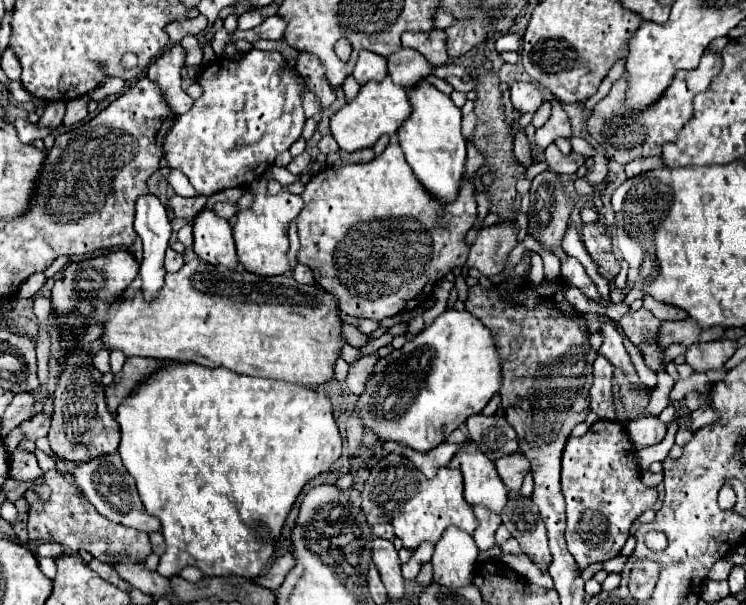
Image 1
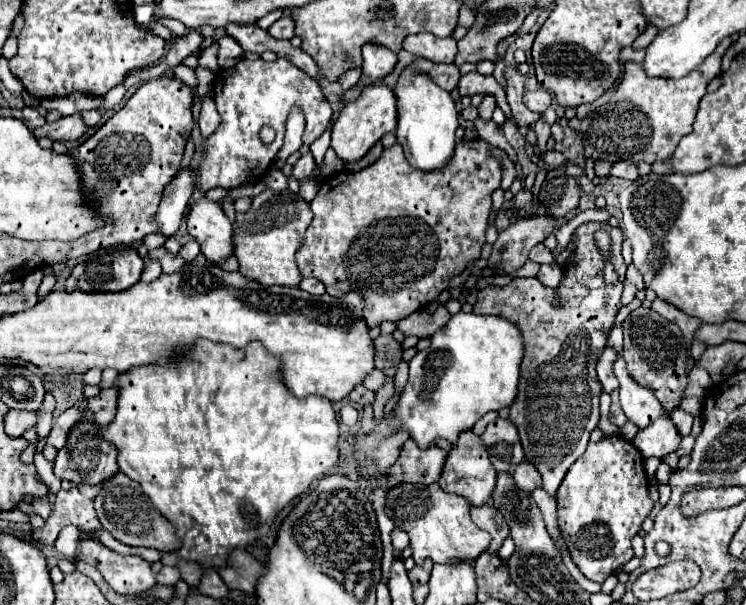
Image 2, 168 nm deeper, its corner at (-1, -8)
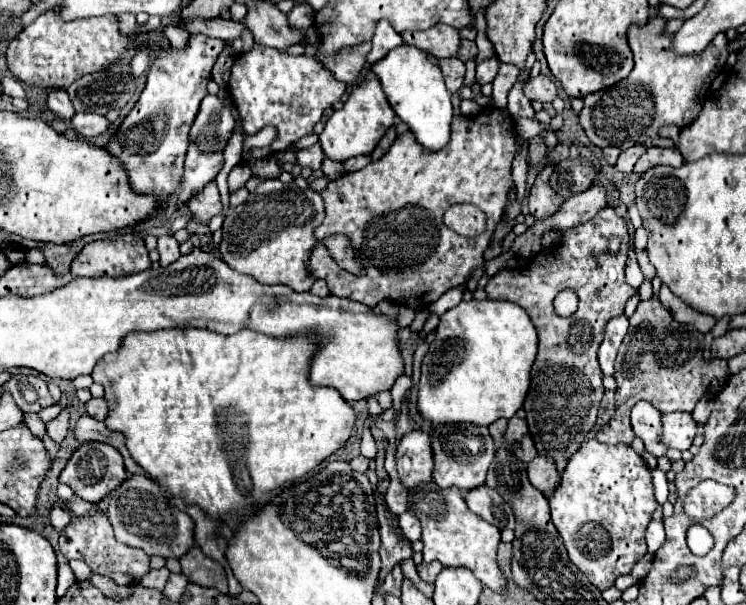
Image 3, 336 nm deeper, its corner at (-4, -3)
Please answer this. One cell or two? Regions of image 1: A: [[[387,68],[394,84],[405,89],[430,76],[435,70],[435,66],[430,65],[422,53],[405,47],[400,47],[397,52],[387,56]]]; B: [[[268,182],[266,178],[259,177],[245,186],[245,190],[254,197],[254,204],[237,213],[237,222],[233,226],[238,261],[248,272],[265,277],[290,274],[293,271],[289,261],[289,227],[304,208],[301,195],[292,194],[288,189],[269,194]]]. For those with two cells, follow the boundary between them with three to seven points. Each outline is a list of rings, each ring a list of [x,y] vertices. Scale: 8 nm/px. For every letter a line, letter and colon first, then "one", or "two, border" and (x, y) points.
A: one
B: one

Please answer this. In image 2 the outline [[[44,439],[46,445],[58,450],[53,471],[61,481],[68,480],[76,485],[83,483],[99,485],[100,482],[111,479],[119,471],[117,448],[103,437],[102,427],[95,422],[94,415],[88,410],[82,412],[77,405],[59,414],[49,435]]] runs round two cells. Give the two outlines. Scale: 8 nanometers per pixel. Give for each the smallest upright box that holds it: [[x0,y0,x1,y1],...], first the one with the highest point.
[[44,405,84,450],[53,410,119,485]]

